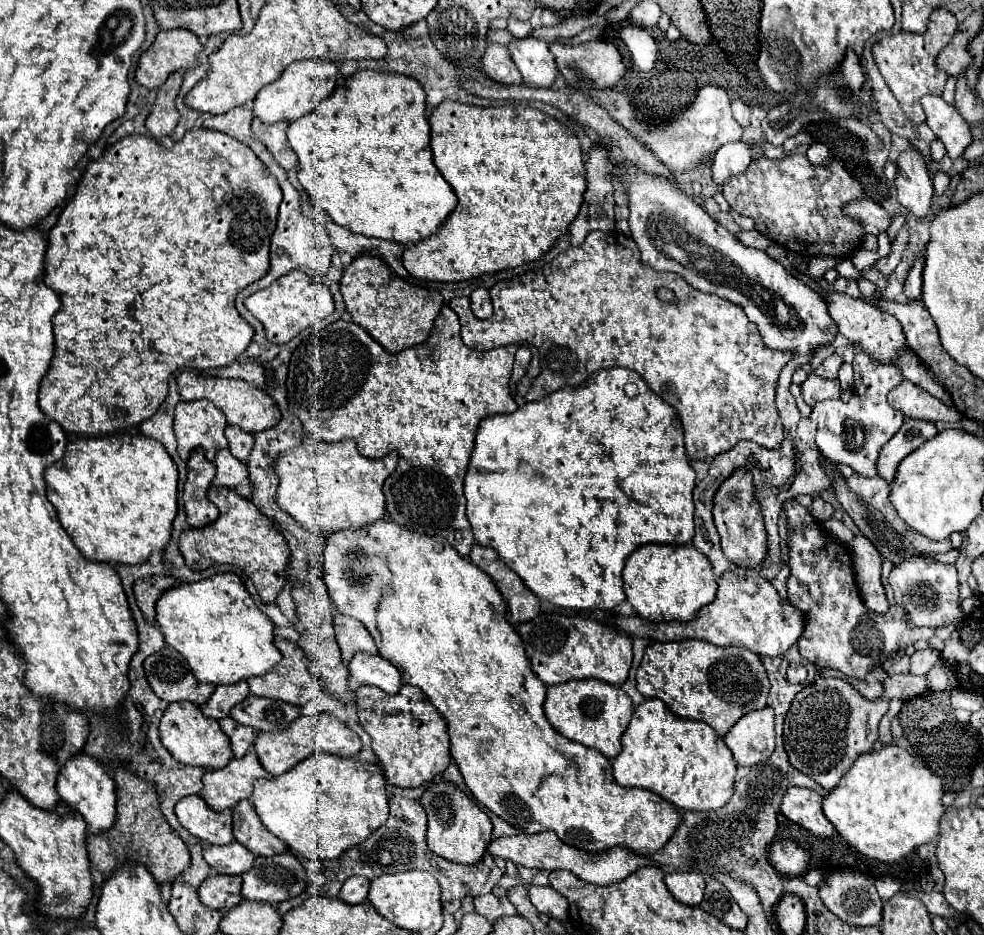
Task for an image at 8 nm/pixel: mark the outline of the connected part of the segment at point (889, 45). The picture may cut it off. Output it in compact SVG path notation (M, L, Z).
M938 8L938 10L934 10L934 14L930 14L928 30L924 34L898 32L898 34L890 34L890 38L880 38L872 45L871 52L880 74L884 76L884 80L890 86L890 90L894 92L902 112L908 116L908 120L912 124L922 124L926 120L922 106L920 106L920 98L924 94L942 94L942 90L944 90L948 76L936 68L934 60L936 60L938 52L954 36L956 26L958 26L958 22L956 22L954 14L948 12L946 8Z

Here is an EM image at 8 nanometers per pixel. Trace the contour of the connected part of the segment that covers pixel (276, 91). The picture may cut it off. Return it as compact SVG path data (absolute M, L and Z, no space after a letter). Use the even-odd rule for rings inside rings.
M300 60L290 64L282 76L264 86L256 98L254 98L254 116L264 124L276 124L276 122L294 122L306 114L310 114L320 100L324 100L332 90L336 88L336 76L338 68L330 64L328 60Z

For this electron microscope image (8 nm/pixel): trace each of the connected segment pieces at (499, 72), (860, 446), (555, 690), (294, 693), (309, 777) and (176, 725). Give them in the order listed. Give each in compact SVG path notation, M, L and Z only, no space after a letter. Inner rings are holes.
M490 44L482 58L482 64L488 78L500 84L522 84L522 76L504 44Z
M854 346L856 352L856 386L852 390L850 402L822 400L812 408L810 420L816 424L816 446L824 458L834 464L846 464L862 476L876 476L876 458L880 448L886 444L894 430L904 422L904 414L894 410L887 402L888 392L894 390L902 380L902 370L898 366L878 366L872 364L866 354ZM866 386L866 388L864 388Z
M570 680L566 684L550 686L544 702L548 722L562 736L594 748L606 758L614 758L620 752L620 736L632 718L632 710L630 698L618 686L614 688L600 680Z
M276 638L276 648L282 652L282 660L276 666L276 670L264 674L264 676L252 676L248 678L248 686L250 686L250 694L252 696L260 696L260 698L274 698L280 702L288 702L294 706L304 706L310 700L316 700L322 696L322 684L320 680L314 678L314 670L310 666L310 660L302 654L302 650L284 638Z
M318 752L314 756L304 758L282 776L270 780L256 780L252 804L262 824L266 824L268 830L280 840L284 840L292 850L306 858L332 860L338 858L350 846L356 846L366 840L388 820L388 796L384 784L386 780L374 764L360 762L356 758L340 758L334 754Z
M174 702L168 704L162 720L160 720L160 740L174 754L176 760L188 766L202 766L206 770L222 768L230 762L230 740L220 730L216 720L206 718L198 706L192 702Z

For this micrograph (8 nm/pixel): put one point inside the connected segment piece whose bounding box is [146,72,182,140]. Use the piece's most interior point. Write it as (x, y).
(163, 119)

